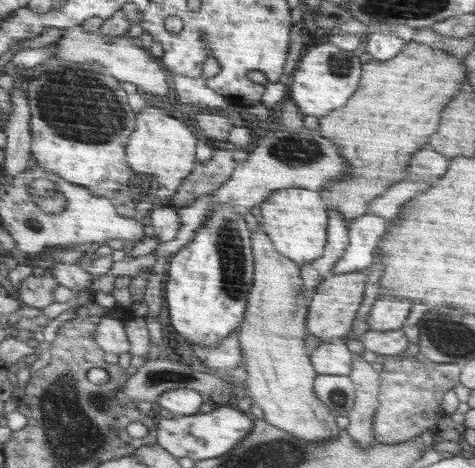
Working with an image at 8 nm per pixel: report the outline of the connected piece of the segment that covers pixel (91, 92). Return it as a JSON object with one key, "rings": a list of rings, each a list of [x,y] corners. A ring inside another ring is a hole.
{"rings":[[[85,65],[82,68],[71,68],[69,66],[60,67],[60,71],[48,73],[48,75],[40,75],[38,79],[32,79],[27,84],[26,96],[28,97],[28,106],[30,106],[31,119],[30,130],[32,137],[31,155],[36,158],[37,165],[50,171],[61,179],[76,185],[87,187],[92,193],[97,196],[104,196],[111,199],[116,191],[121,191],[128,185],[128,179],[132,175],[130,171],[128,157],[126,156],[126,143],[128,143],[128,135],[134,132],[134,113],[126,101],[126,93],[120,89],[120,80],[112,75],[106,75],[104,71],[94,70],[90,65]]]}

